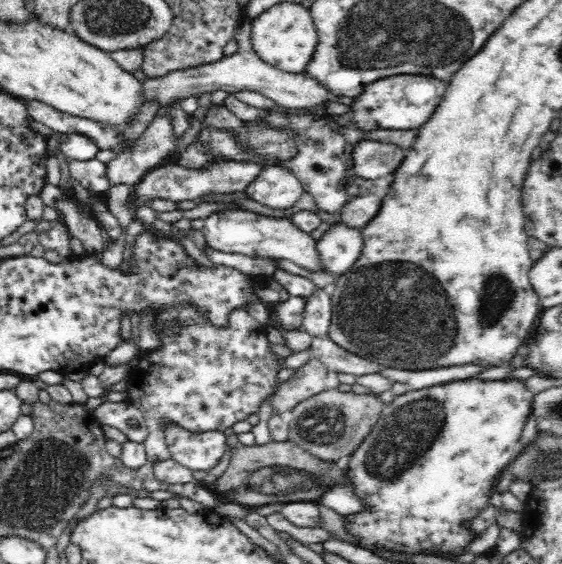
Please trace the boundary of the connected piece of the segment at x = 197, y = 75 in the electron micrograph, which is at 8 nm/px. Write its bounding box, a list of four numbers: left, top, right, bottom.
[143,17,336,115]

